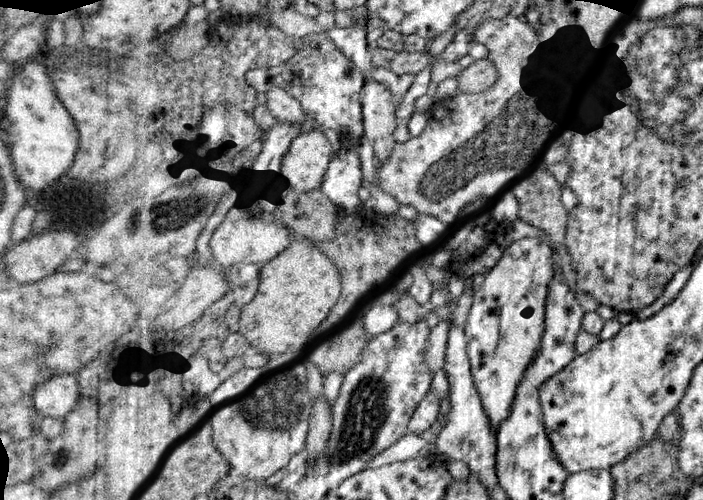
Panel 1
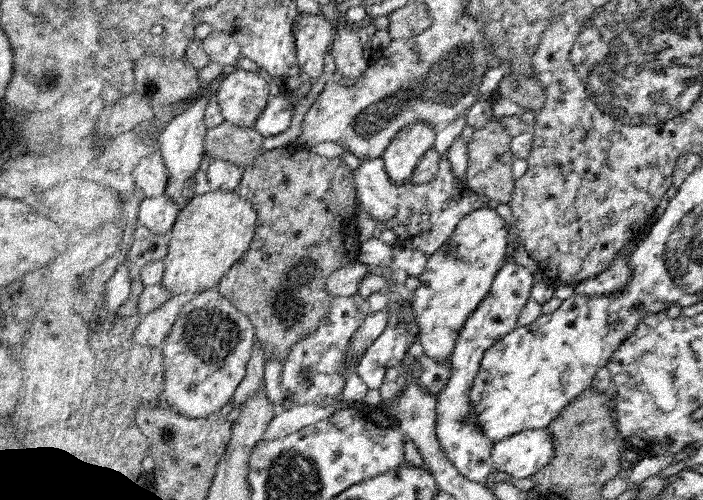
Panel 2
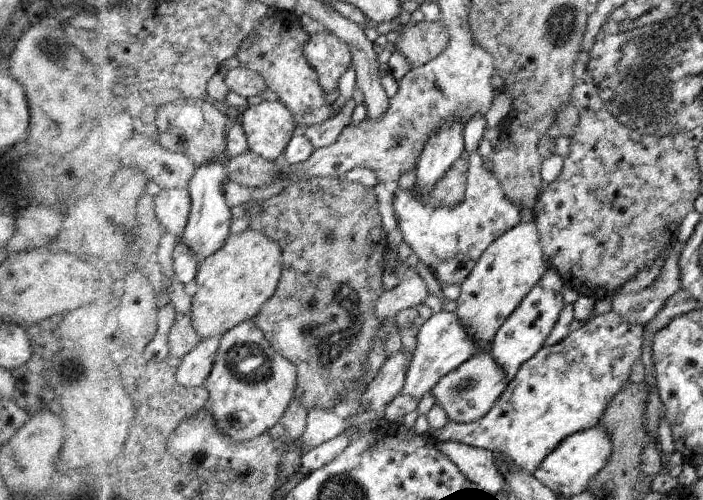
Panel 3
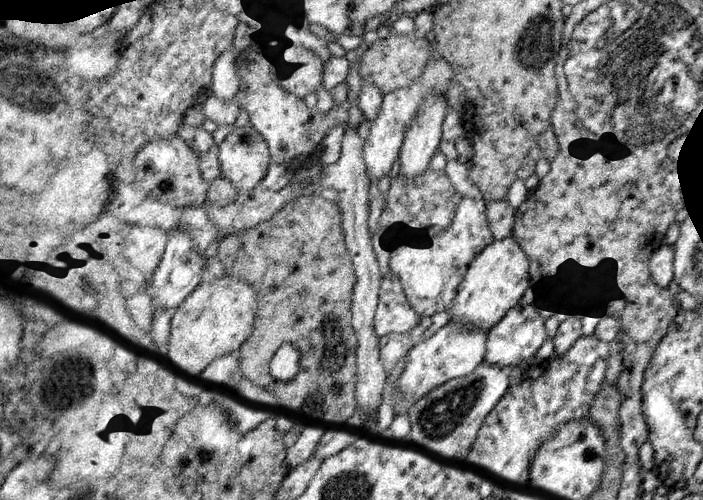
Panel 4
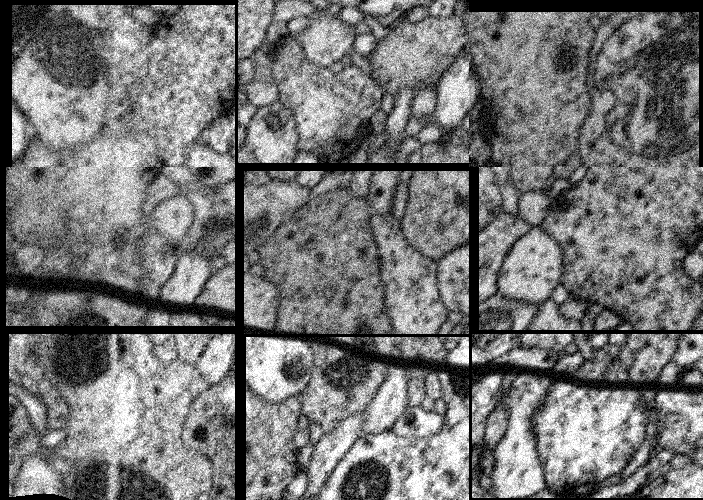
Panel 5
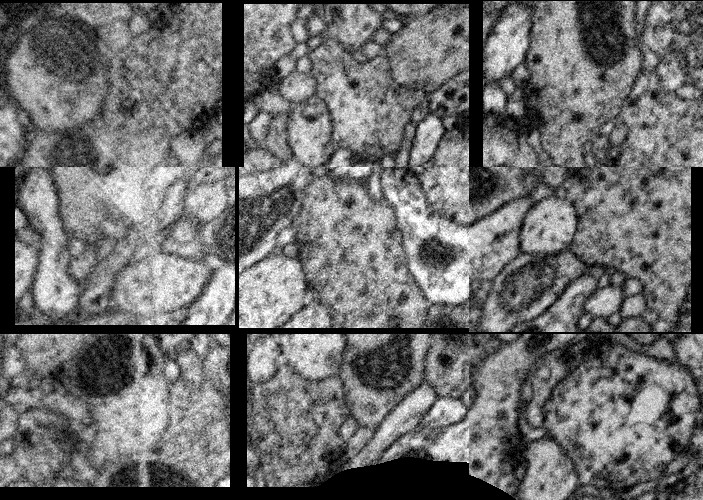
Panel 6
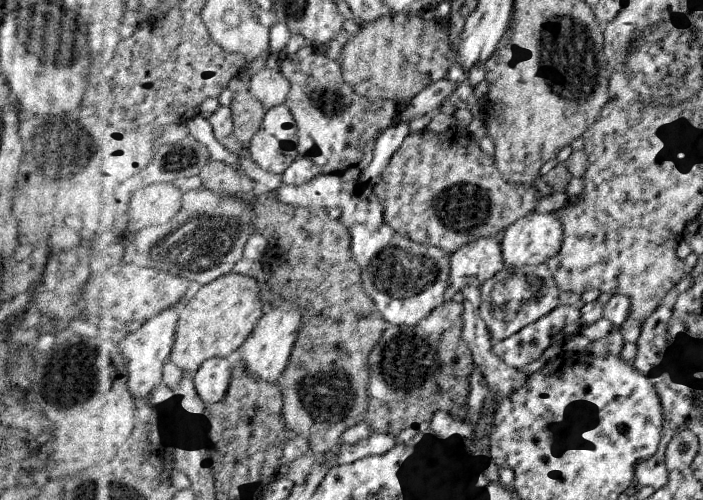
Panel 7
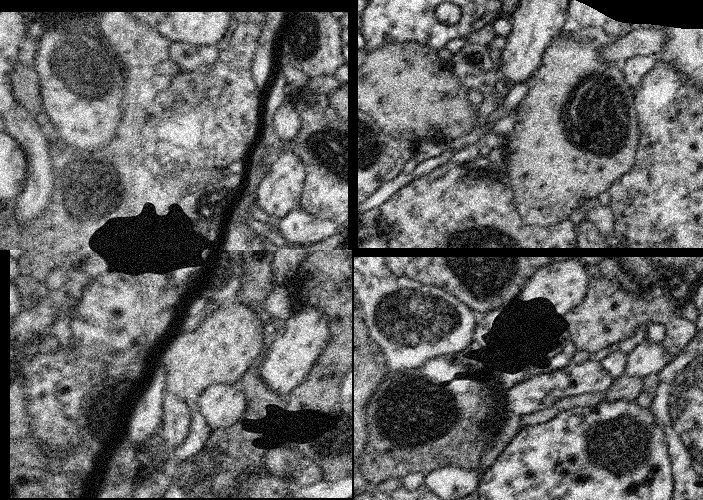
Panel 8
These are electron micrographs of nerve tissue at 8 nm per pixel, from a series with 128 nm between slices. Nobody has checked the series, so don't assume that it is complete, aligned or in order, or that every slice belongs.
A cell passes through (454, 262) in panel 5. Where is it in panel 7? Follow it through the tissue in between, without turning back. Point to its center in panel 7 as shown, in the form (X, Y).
(474, 265)

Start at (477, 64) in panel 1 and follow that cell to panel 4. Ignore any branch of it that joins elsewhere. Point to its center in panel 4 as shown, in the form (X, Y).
(394, 63)

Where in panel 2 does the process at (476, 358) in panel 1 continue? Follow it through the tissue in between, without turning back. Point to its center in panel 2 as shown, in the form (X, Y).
(457, 278)

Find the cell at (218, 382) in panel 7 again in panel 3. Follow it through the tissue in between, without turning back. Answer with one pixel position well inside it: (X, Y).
(195, 372)

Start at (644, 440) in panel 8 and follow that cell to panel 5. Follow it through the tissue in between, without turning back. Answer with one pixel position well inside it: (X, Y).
(594, 422)

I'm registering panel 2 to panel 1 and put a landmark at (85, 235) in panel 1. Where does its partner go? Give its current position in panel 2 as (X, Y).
(17, 160)

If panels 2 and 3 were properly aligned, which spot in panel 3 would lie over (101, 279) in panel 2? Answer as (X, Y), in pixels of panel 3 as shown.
(134, 317)

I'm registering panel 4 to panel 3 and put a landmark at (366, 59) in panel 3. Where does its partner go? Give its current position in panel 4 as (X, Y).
(337, 79)

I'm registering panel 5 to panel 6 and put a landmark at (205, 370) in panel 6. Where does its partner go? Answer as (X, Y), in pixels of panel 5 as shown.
(180, 369)

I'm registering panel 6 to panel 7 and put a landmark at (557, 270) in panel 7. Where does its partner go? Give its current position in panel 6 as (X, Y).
(579, 248)

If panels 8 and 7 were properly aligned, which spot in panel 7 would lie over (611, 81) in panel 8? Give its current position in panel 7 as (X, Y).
(582, 33)

